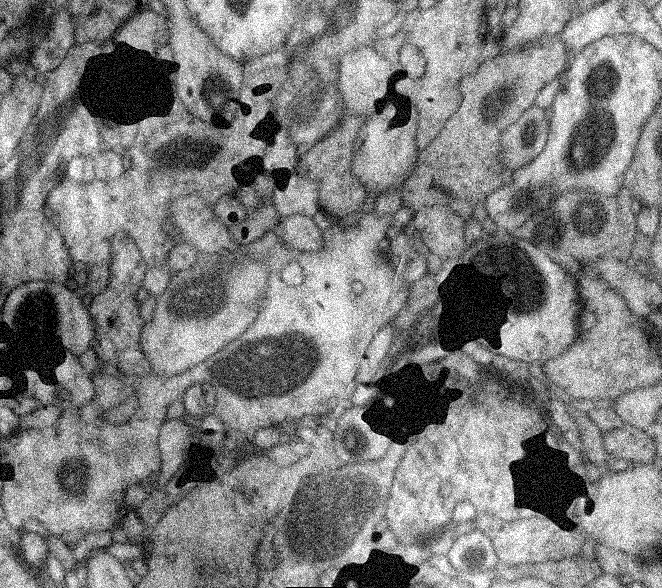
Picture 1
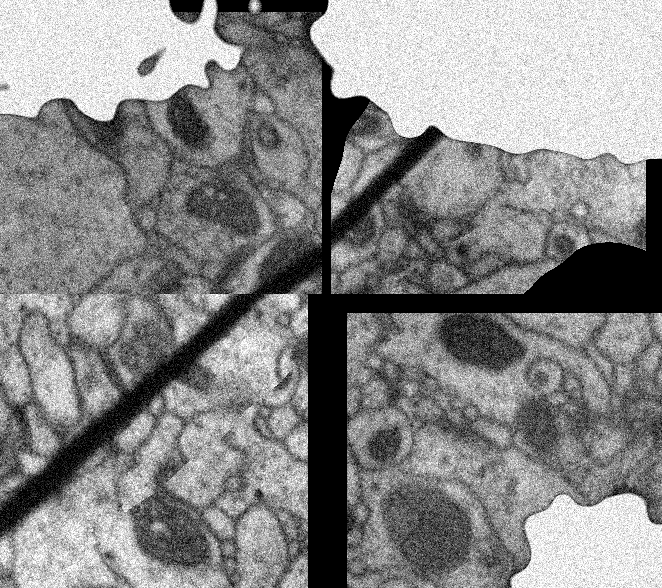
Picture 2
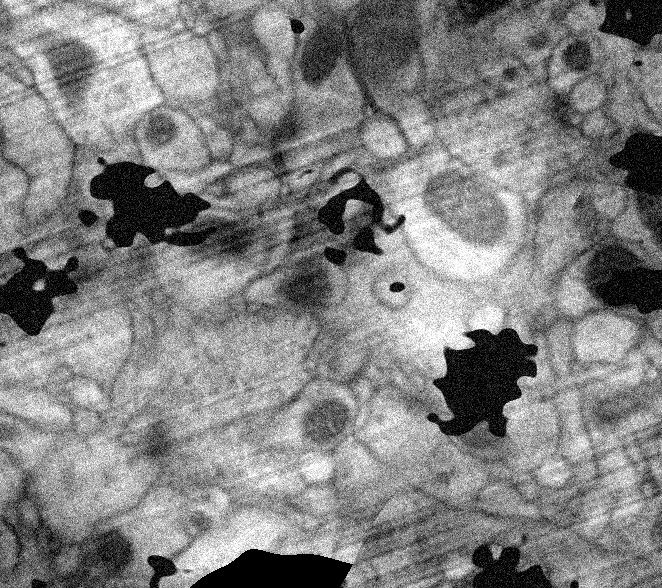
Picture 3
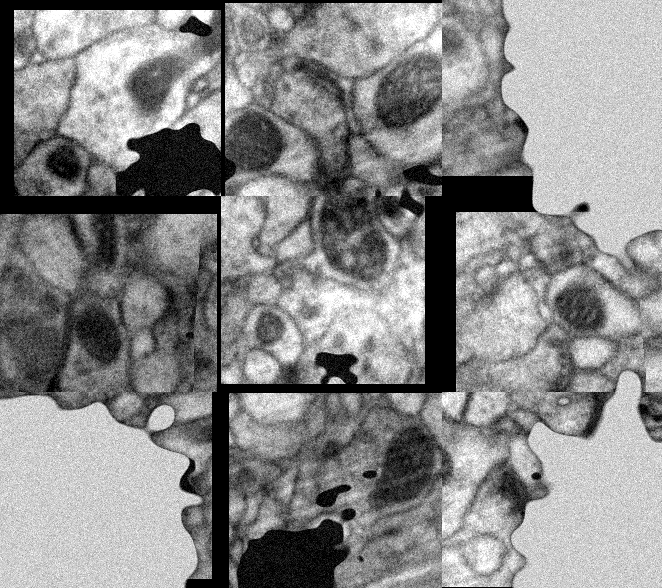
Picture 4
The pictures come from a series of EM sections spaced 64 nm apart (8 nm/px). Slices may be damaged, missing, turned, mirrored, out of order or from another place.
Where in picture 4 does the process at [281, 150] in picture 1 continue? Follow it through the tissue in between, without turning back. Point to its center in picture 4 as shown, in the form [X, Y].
[452, 398]

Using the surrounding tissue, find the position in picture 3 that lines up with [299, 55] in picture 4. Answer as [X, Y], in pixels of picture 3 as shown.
[577, 164]

